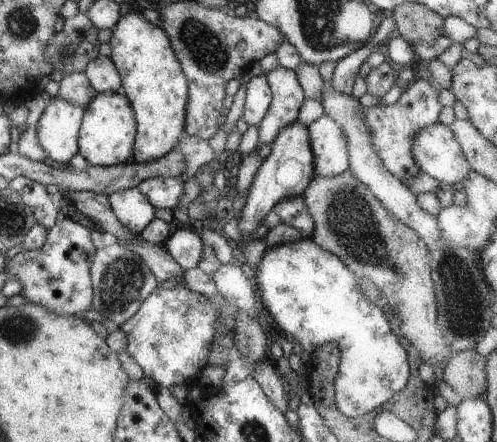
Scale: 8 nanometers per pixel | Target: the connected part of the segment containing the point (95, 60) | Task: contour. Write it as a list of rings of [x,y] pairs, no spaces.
[[[99,55],[89,58],[84,74],[96,93],[107,94],[121,91],[120,74],[109,57]]]

